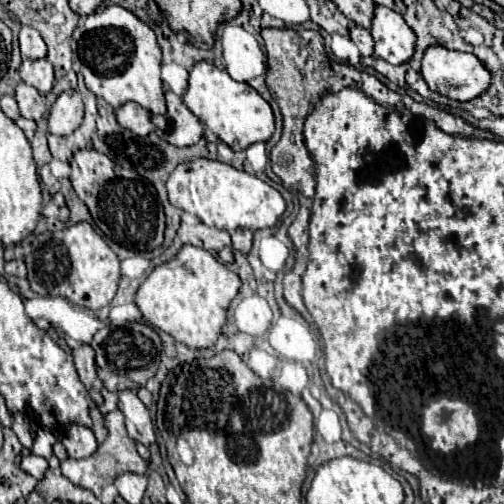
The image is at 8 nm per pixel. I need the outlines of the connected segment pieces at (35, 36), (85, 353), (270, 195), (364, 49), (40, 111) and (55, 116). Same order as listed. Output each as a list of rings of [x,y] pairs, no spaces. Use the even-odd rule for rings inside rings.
[[[22,25],[22,27],[20,27],[18,41],[20,41],[22,57],[28,57],[28,59],[40,59],[40,57],[46,57],[46,43],[42,41],[40,33],[38,33],[34,27]]]
[[[80,345],[80,347],[72,349],[72,355],[74,355],[74,365],[76,365],[76,371],[78,371],[78,375],[80,375],[80,381],[82,381],[84,387],[88,389],[90,397],[92,397],[96,403],[102,403],[102,395],[100,395],[102,381],[100,381],[98,375],[96,375],[94,349],[92,349],[90,345]]]
[[[192,159],[178,165],[168,177],[166,189],[174,207],[180,207],[186,213],[196,215],[202,223],[224,231],[234,231],[238,227],[250,231],[272,227],[286,209],[282,195],[274,187],[256,175],[248,175],[246,171],[238,171],[212,159]]]
[[[350,21],[350,39],[356,43],[360,55],[374,55],[374,39],[370,35],[368,29],[356,25],[354,21]]]
[[[20,83],[16,87],[16,101],[18,101],[18,107],[20,107],[20,115],[26,117],[26,119],[36,119],[38,121],[46,111],[42,95],[26,83]]]
[[[74,89],[62,91],[50,107],[48,131],[52,135],[70,135],[84,117],[84,105]]]

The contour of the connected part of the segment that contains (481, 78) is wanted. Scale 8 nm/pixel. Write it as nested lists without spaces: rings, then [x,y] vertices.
[[[442,45],[426,47],[420,73],[426,81],[426,85],[430,87],[430,91],[436,91],[454,101],[470,101],[470,99],[482,95],[490,85],[490,73],[486,71],[484,63],[476,55],[462,53],[462,51],[450,51]]]

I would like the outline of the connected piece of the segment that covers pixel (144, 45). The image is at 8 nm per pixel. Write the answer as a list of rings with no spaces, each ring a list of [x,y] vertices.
[[[110,5],[88,15],[72,33],[72,53],[82,63],[86,87],[112,107],[126,101],[142,105],[150,113],[166,113],[160,79],[160,47],[154,31],[134,13],[120,5]]]

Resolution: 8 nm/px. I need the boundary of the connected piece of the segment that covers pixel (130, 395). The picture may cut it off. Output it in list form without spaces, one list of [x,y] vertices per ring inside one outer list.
[[[120,391],[120,411],[126,417],[126,429],[128,435],[134,441],[140,441],[142,445],[152,445],[156,435],[154,435],[154,425],[152,425],[152,417],[150,411],[146,409],[146,405],[138,399],[138,395],[134,391]]]

